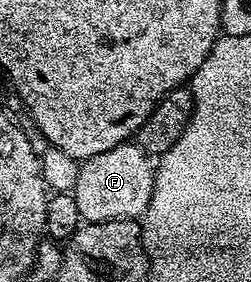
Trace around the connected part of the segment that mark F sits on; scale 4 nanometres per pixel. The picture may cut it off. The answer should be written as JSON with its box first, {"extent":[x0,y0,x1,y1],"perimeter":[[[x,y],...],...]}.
{"extent":[73,141,155,224],"perimeter":[[[128,141],[105,153],[97,153],[82,160],[73,194],[84,224],[118,219],[138,220],[147,213],[154,184],[155,167],[152,156],[146,155],[138,143]]]}

